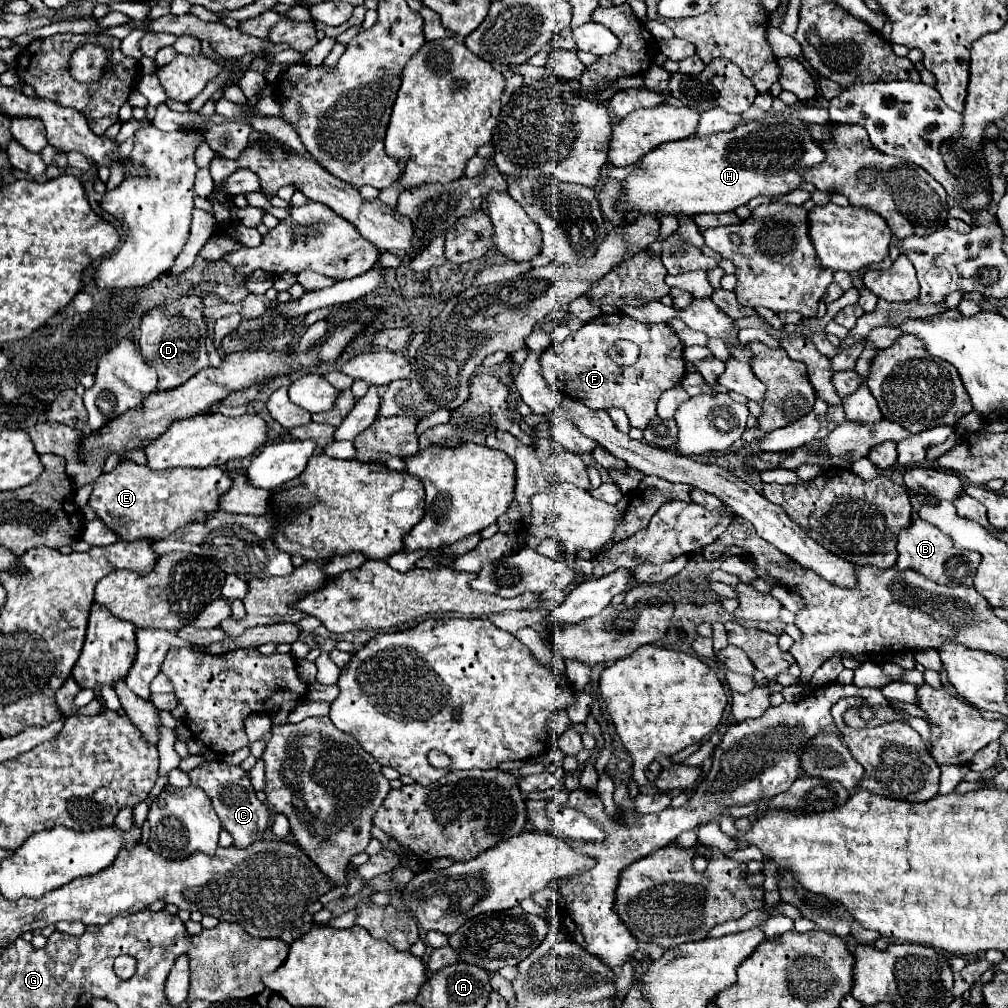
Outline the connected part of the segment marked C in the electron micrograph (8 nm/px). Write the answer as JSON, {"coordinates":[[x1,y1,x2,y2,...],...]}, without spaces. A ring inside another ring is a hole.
{"coordinates":[[211,761,202,762,194,770,190,770,188,776,190,776,192,786,202,788,210,796,212,806,214,806,222,826,234,838,236,848,246,848,246,846,250,846,250,842,262,840,262,834,264,834,268,820,270,820,270,810,266,808,266,804,262,804,256,798,256,790,252,786,250,774,246,770,242,770,240,766,226,764,226,762]]}

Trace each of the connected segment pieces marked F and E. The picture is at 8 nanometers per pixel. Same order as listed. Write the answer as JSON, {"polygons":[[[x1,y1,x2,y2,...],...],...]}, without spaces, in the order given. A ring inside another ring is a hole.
{"polygons":[[[600,314,600,316,592,318,580,330,572,332,562,344,550,346,542,354,540,366,542,366,542,374,546,378,546,384,552,390,556,390,556,392,560,392,560,394,564,394,568,398,580,400,582,404,586,404,588,408,594,408,594,410,608,410,610,406,618,406,618,408,622,408,626,412,626,416,630,420,630,426,640,428,640,430,644,430,648,426,650,418,656,416,656,402,658,402,660,394,664,390,674,388,676,384,680,384,682,376,686,374,684,344,678,338,678,334,672,330,670,324,666,324,666,322,644,324,644,322,638,322,638,320,634,320,630,316,624,316,624,314],[620,338,626,338,626,340,632,340,632,342,638,344,642,356,638,358,636,364,618,366,608,358,608,348]],[[122,460,112,472,96,478,88,506,122,540,168,538,178,528,218,510,218,498,230,486,232,480,220,466,150,470,134,460]]]}

